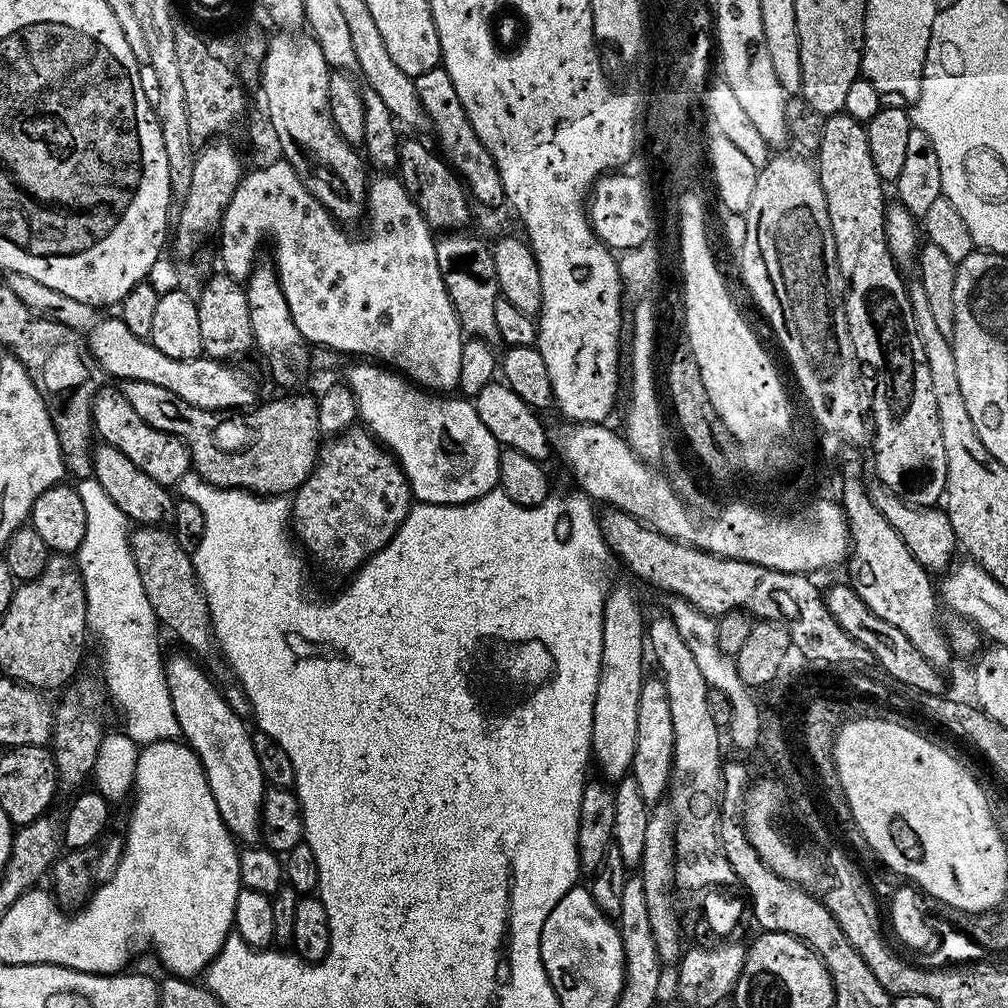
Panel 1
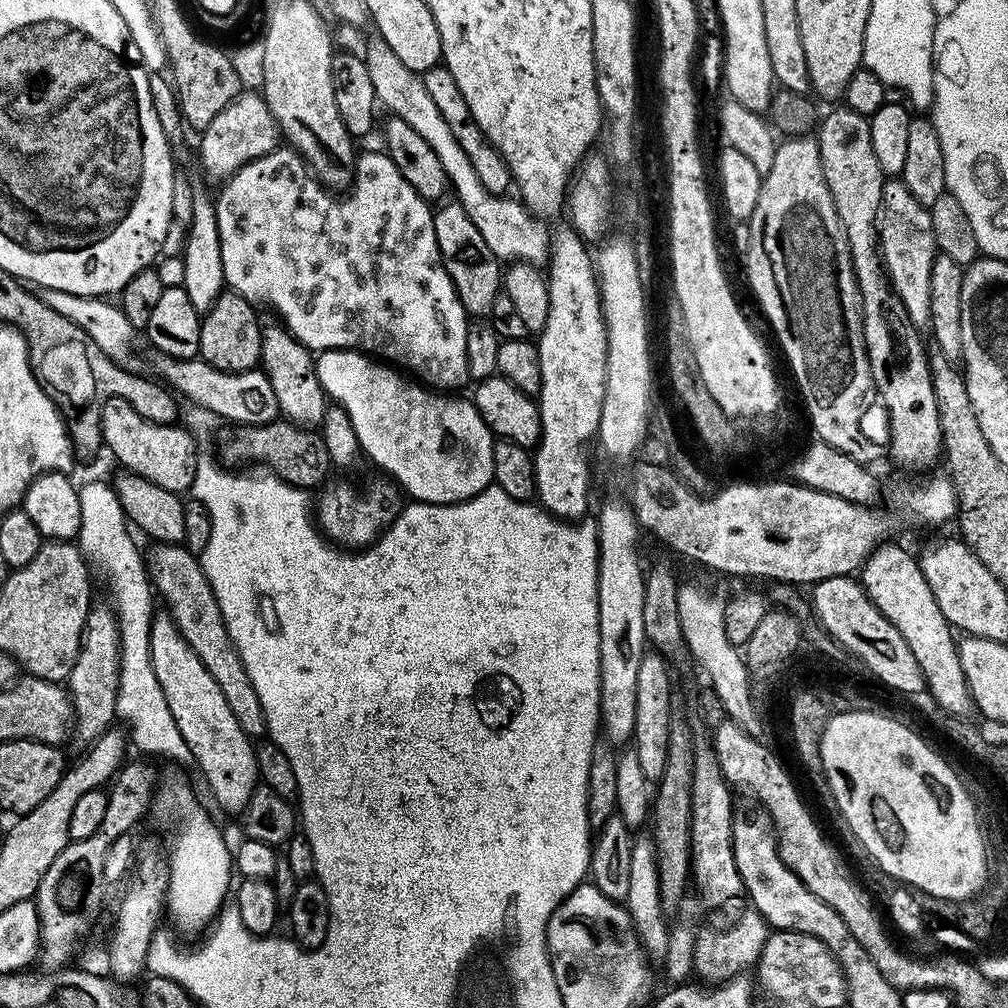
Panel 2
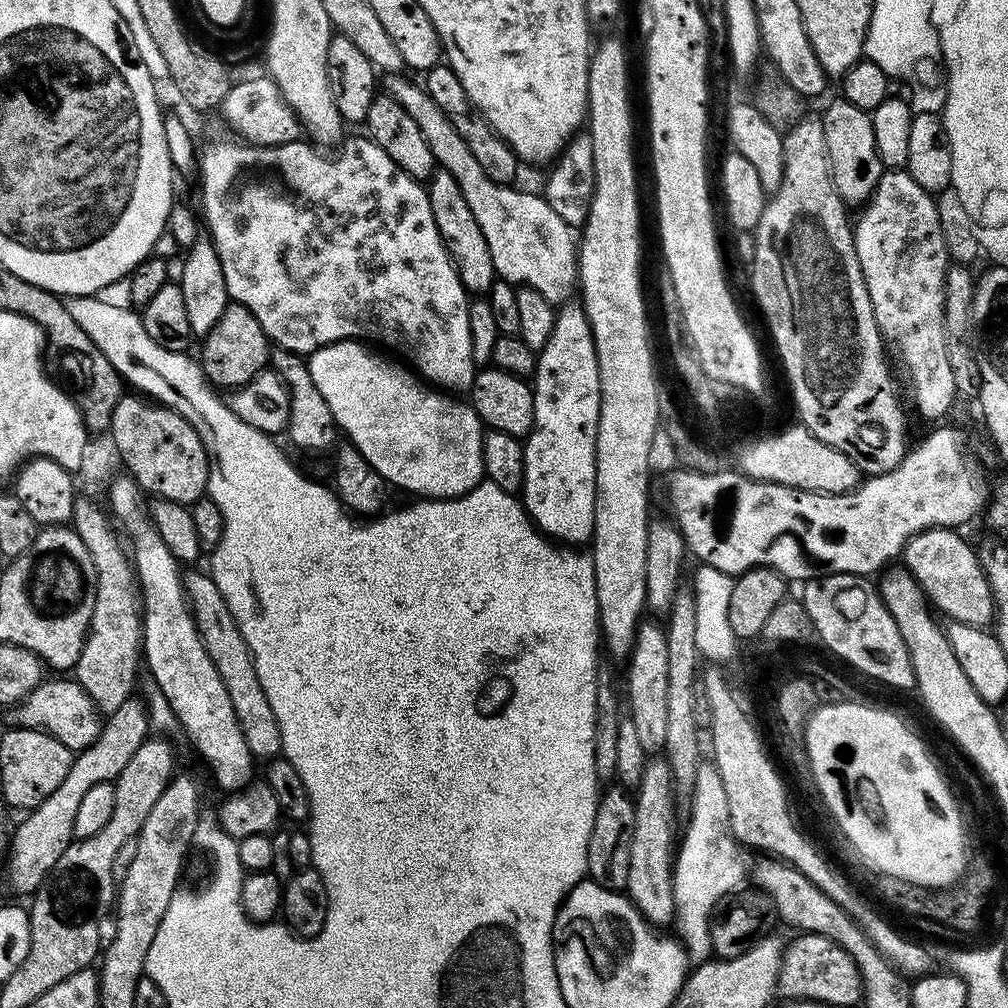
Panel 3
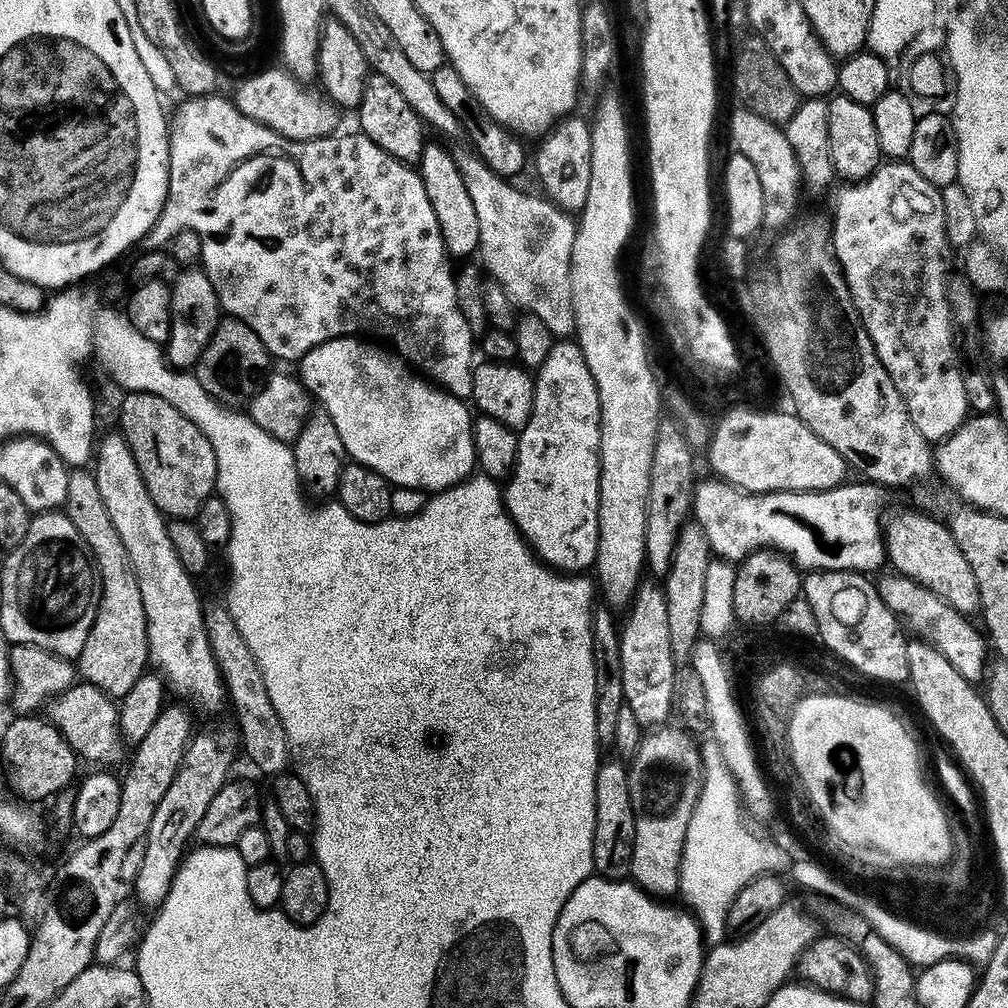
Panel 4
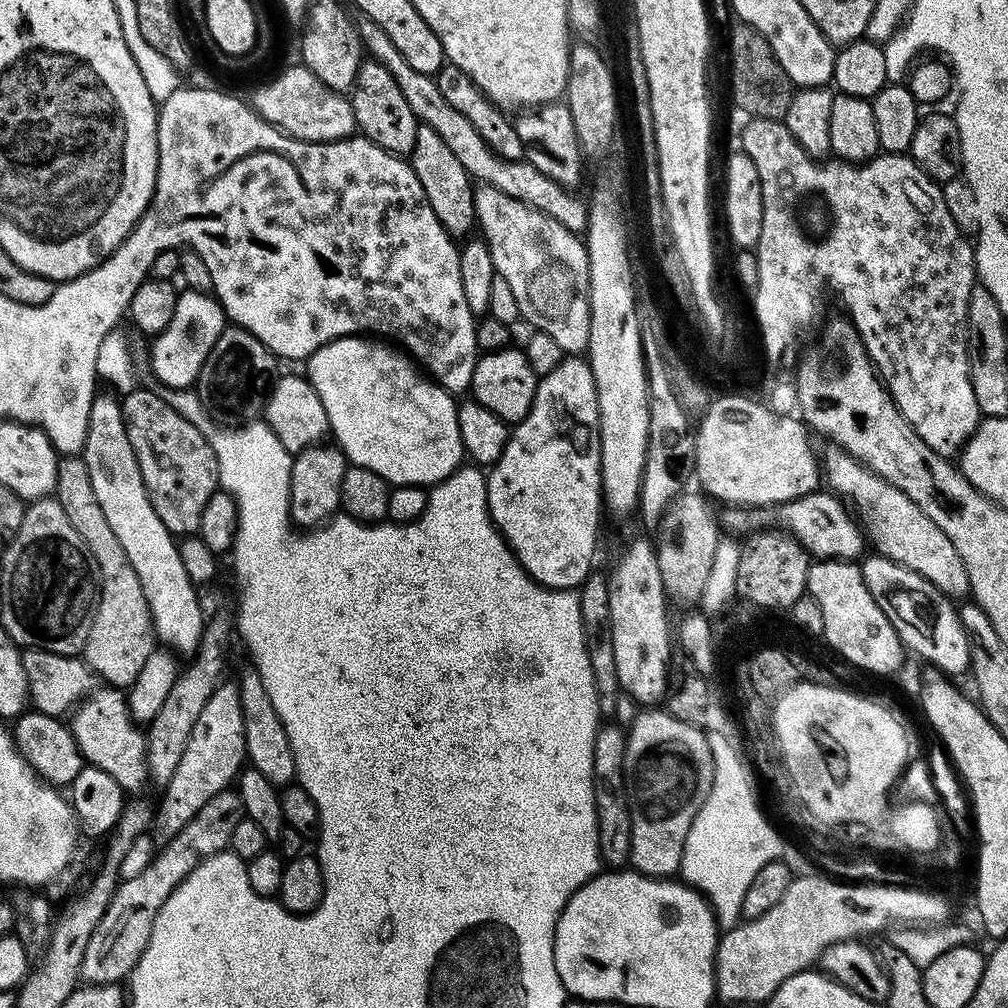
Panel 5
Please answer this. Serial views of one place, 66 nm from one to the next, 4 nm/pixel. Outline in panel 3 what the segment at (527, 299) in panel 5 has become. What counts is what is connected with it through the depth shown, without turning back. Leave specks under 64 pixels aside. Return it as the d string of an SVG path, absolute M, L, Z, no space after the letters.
M385 75L383 87L385 84L387 95L393 96L398 106L418 122L418 130L422 130L422 138L426 138L426 146L430 146L437 165L454 174L454 182L458 182L486 238L486 246L490 246L497 275L513 285L532 288L553 304L565 303L578 278L578 240L575 235L572 237L573 229L554 214L543 195L536 193L535 196L532 192L519 192L516 186L490 182L486 170L482 170L458 130L450 126L446 114L442 114L419 83L411 84L406 77Z

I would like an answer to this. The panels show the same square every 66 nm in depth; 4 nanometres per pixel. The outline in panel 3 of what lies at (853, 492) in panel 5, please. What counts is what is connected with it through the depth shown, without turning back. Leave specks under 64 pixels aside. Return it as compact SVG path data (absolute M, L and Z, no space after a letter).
M928 528L919 532L904 545L902 564L918 582L937 613L945 612L949 621L957 620L975 628L984 628L994 620L992 591L980 565L977 549L971 548L958 533L951 528Z

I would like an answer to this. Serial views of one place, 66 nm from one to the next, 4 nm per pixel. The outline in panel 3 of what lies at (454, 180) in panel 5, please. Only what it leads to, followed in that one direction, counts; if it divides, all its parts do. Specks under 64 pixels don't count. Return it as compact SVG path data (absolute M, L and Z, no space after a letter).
M437 167L436 171L428 177L426 181L428 197L430 198L430 210L434 213L434 226L438 226L438 234L442 238L448 257L456 268L458 278L462 282L465 292L469 294L484 294L492 287L493 280L497 279L494 262L490 258L490 246L486 246L486 238L482 235L482 229L478 227L477 220L470 210L470 205L466 203L466 198L462 195L462 190L458 187L458 182L454 182L454 174L450 174L444 168Z

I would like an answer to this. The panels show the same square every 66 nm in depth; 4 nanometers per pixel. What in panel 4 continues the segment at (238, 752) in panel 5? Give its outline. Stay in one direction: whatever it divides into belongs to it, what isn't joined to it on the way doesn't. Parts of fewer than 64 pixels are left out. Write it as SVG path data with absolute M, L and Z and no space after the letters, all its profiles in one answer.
M197 731L189 740L182 762L174 774L174 782L170 782L162 802L158 802L158 810L154 810L154 818L150 818L150 830L146 837L146 858L142 858L142 870L138 870L134 881L137 905L145 904L149 910L155 910L168 897L168 892L172 889L172 880L176 876L176 869L180 867L185 857L184 847L188 844L188 838L190 840L195 835L198 822L202 822L202 814L206 814L206 806L210 806L214 794L218 794L218 790L222 790L222 786L230 779L228 771L232 768L232 744L234 748L233 733L231 736L228 732Z

